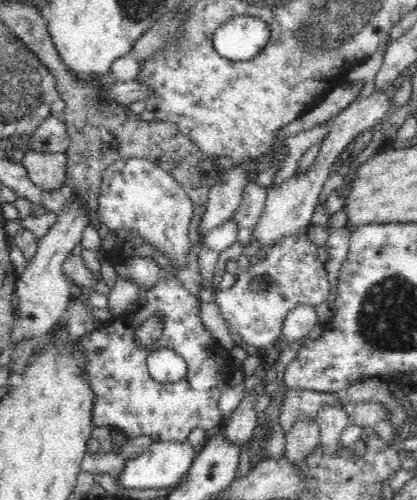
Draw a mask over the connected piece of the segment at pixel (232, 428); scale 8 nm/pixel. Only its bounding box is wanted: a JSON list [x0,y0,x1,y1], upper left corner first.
[221,392,258,444]

